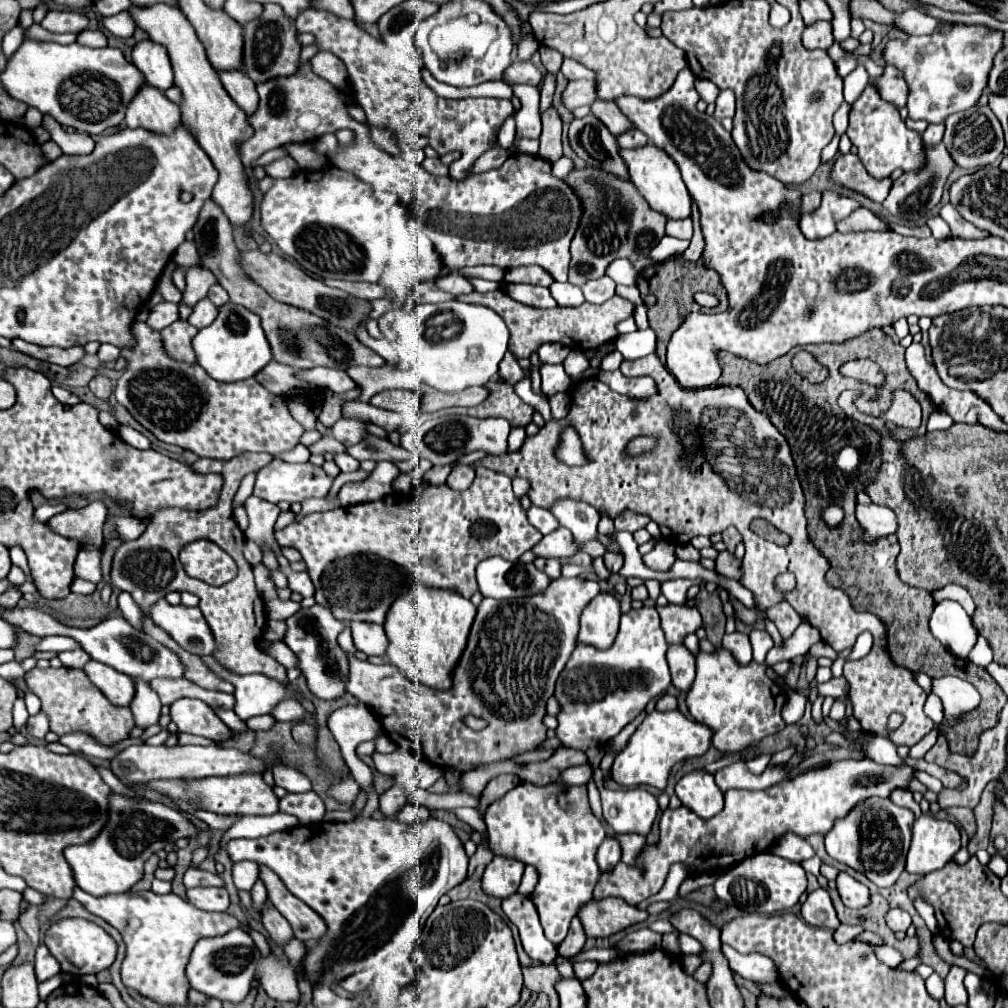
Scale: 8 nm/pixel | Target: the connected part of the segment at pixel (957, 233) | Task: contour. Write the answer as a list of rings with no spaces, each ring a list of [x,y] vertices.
[[[947,203],[940,210],[940,217],[946,220],[946,224],[952,228],[954,238],[986,238],[990,236],[986,230],[978,230],[974,224],[966,222],[952,206]]]

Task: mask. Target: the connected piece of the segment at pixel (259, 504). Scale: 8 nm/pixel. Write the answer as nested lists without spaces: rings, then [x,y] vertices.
[[[250,496],[244,502],[244,506],[248,512],[248,520],[250,520],[244,532],[246,538],[252,540],[260,550],[272,550],[278,556],[280,548],[276,546],[276,540],[274,540],[274,522],[280,514],[280,508],[258,496]]]

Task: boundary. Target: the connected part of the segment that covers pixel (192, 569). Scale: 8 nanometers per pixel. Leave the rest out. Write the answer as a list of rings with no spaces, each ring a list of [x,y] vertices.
[[[196,540],[180,551],[179,560],[188,576],[204,580],[212,586],[222,586],[236,578],[236,562],[218,544]]]

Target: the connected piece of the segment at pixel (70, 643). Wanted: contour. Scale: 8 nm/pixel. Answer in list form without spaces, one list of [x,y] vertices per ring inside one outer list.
[[[48,636],[36,646],[35,651],[60,652],[60,650],[76,650],[76,648],[82,646],[70,636]]]

